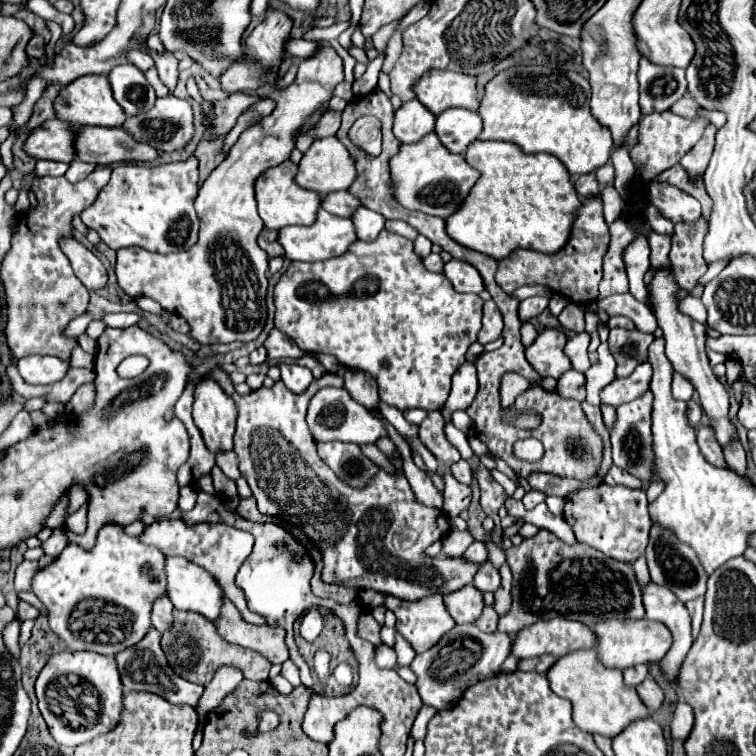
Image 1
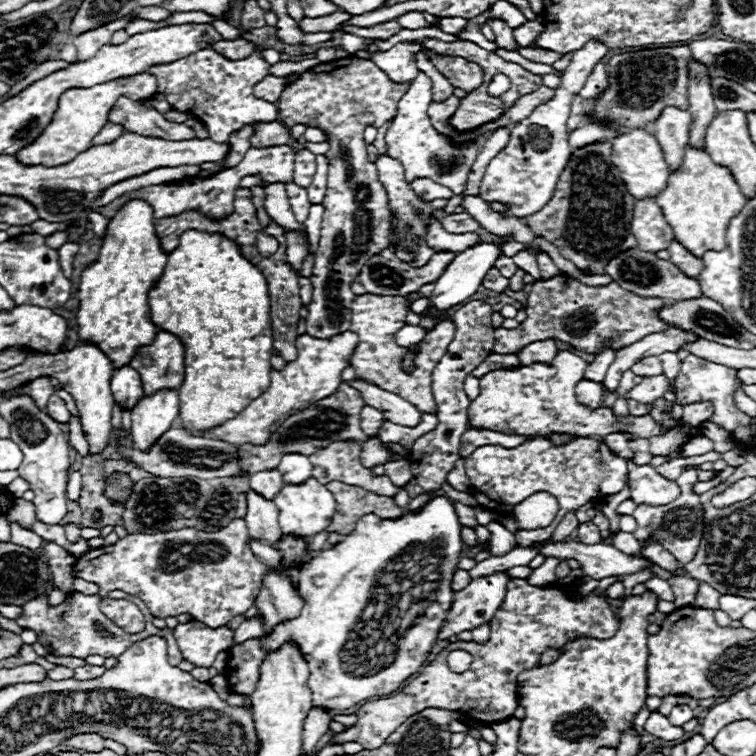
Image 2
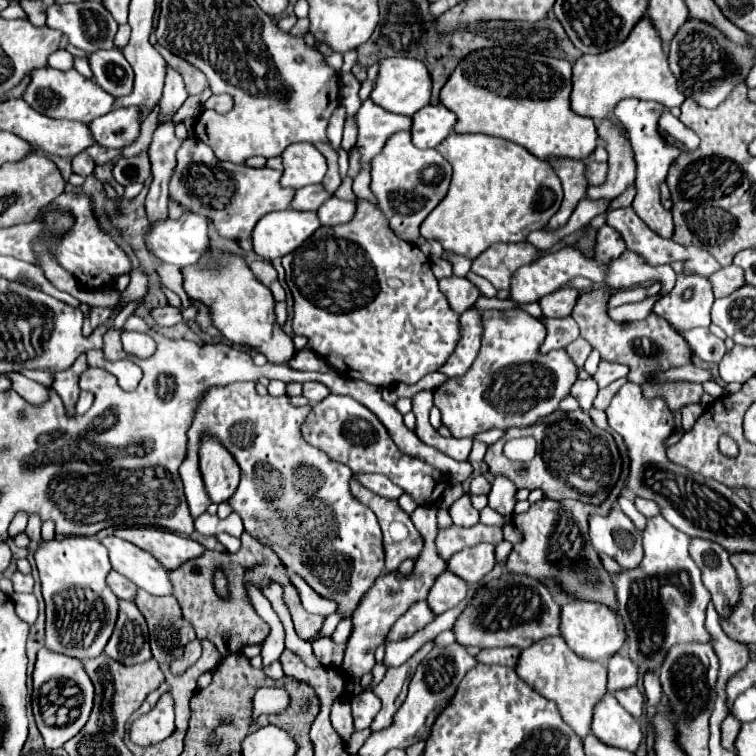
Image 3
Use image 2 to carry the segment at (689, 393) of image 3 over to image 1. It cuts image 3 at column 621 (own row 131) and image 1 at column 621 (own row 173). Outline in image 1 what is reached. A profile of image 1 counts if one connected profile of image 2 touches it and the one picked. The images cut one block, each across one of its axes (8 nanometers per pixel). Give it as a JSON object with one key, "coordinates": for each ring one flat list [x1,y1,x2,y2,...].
{"coordinates":[[626,330,624,332,610,332,610,338,608,338,608,346,610,346,610,352,616,360,616,376,618,378,624,378,628,376,638,364,646,362,648,358,648,346,650,342,654,340,652,334,644,334,640,330]]}

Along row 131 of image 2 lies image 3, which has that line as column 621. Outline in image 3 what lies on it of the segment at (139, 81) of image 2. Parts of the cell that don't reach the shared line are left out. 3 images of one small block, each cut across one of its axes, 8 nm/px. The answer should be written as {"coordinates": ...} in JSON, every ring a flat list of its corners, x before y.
{"coordinates":[[648,18,640,20,634,26,632,36,628,36,626,42,596,56,582,54,572,66,570,108,578,116,588,116,592,120,608,118,612,114,612,108,616,108,616,104,624,100,624,96,656,100,658,104,666,104,666,108,680,106,684,100,684,96,678,92,676,78,668,68,668,58,662,50,658,32]]}

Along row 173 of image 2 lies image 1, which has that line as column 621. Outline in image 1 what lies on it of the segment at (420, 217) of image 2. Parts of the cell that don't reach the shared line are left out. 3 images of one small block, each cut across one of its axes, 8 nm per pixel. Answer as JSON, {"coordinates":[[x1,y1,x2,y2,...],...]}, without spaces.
{"coordinates":[[642,362,630,376,616,378,606,388,602,388,600,398,604,404,610,404,610,406,620,406,624,402,632,402,634,398,638,398,640,394,644,394,648,390,650,378,652,378,652,364]]}

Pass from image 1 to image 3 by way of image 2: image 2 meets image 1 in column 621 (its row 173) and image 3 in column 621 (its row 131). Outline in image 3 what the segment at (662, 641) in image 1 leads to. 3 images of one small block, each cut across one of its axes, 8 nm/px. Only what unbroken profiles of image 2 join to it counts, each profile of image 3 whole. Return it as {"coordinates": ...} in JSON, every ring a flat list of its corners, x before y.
{"coordinates":[[570,600,560,610,560,636,566,644,582,658,588,660,608,660,616,654,622,644,626,642,626,634,618,626,618,614,598,602,584,602,584,600]]}

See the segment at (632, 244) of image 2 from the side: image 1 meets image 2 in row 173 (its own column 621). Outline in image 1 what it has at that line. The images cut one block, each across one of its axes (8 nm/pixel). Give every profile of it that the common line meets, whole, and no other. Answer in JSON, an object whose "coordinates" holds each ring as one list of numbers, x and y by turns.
{"coordinates":[[548,530,504,550,512,570,512,606,498,618,498,630,516,634,540,618,568,618,594,626,606,618,644,618,642,592,630,564,616,562,586,544,566,546]]}

